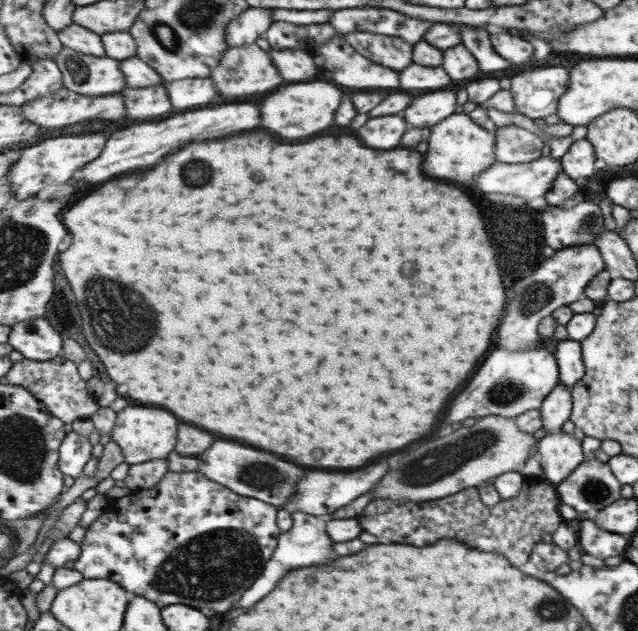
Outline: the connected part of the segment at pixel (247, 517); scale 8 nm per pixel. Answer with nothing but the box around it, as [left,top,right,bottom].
[73,471,283,613]

